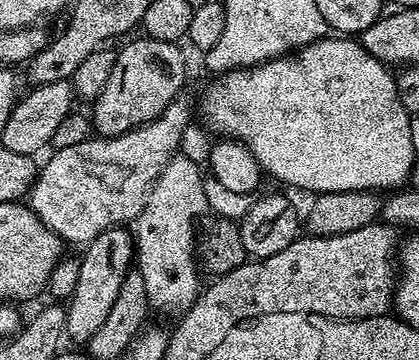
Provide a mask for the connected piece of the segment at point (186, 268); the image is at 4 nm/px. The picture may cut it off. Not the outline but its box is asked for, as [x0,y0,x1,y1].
[135,153,209,312]

